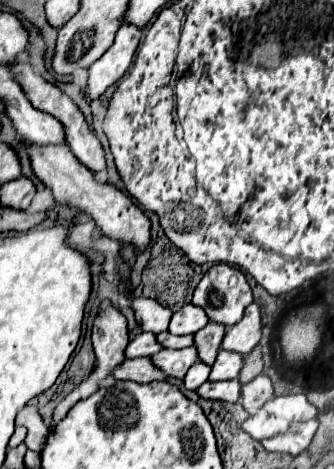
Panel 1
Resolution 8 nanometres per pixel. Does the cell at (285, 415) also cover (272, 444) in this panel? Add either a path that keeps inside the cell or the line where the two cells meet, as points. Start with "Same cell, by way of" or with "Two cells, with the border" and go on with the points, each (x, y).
Two cells, with the border (261, 441), (289, 432), (291, 431), (291, 427), (295, 426), (297, 423), (304, 423), (308, 420), (317, 419)

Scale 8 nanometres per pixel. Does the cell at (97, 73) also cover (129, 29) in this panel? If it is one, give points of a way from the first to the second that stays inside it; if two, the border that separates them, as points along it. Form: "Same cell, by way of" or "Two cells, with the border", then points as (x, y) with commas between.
Same cell, by way of (114, 52)

